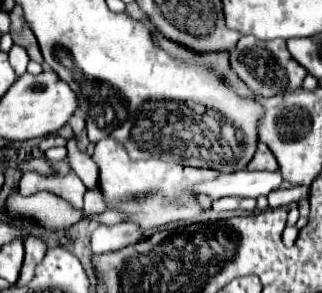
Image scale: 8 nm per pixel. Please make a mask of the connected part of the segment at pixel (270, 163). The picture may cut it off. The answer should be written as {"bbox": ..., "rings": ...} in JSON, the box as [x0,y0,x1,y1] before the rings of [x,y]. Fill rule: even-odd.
{"bbox":[249,143,279,169],"rings":[[[261,143],[259,151],[255,153],[255,157],[249,163],[249,169],[279,169],[279,165],[277,165],[273,153]]]}

